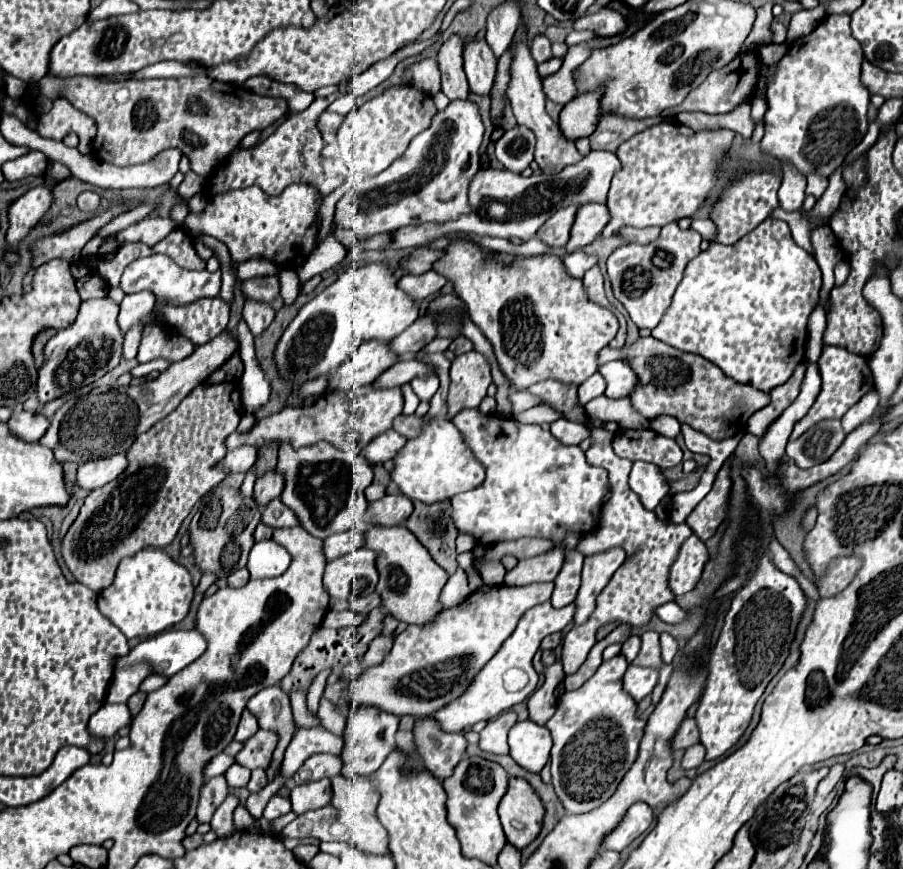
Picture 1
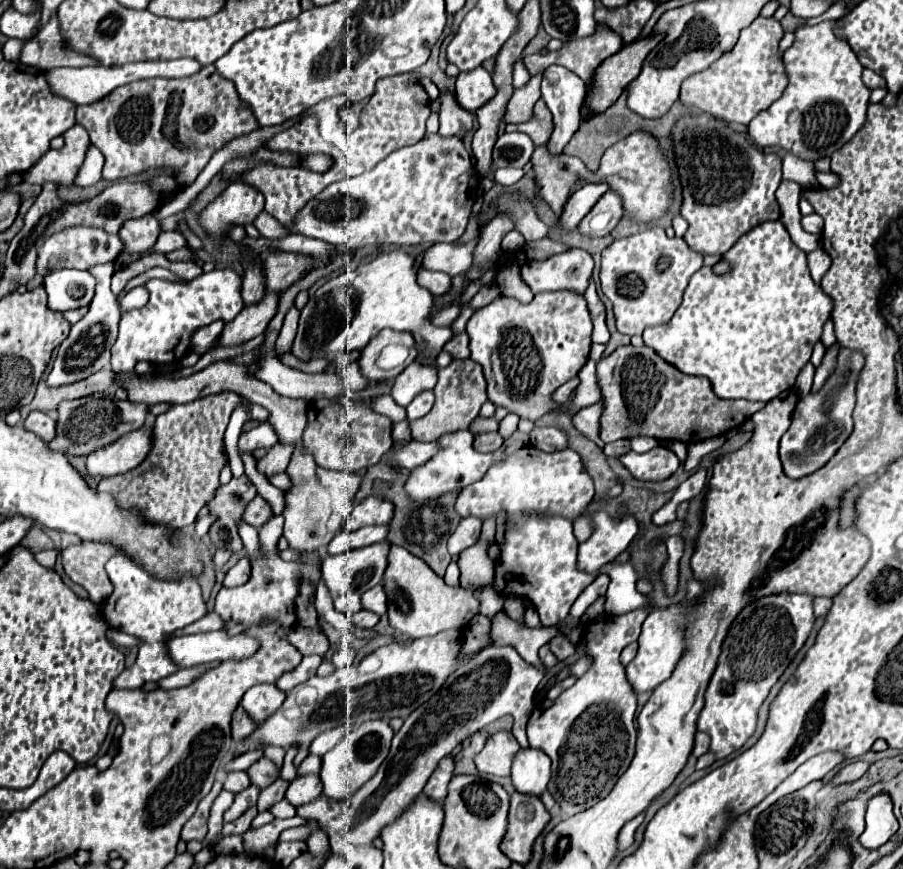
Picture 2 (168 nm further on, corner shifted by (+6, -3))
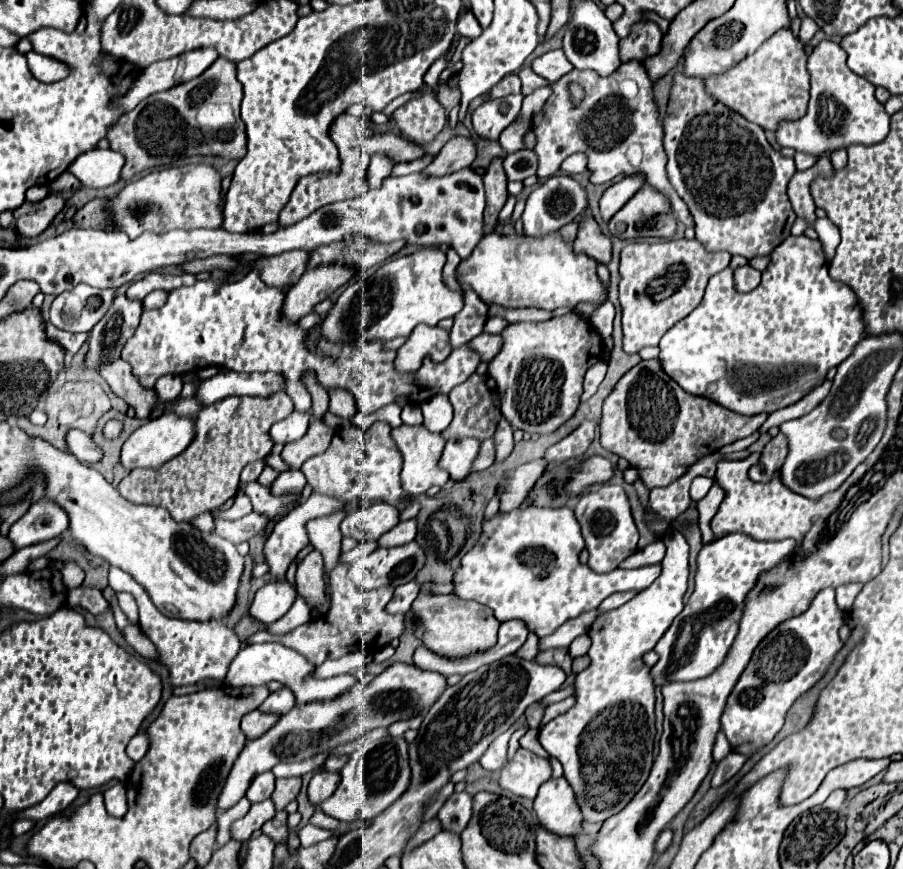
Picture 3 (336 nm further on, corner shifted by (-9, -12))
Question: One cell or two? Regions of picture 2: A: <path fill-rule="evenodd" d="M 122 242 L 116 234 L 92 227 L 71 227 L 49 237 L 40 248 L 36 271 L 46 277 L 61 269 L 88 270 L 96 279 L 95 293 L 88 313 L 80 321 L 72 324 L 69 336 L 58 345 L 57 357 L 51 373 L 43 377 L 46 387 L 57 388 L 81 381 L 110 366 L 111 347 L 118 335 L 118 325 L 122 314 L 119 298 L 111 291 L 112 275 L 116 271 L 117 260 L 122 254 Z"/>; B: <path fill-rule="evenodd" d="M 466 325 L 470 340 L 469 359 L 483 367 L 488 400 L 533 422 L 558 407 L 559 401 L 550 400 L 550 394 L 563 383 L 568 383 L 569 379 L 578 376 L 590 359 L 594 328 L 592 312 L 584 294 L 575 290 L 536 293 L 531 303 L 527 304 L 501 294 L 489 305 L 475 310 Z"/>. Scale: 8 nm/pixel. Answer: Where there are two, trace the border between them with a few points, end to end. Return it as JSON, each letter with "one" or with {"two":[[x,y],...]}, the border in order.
{"A":{"two":[[116,260],[97,263],[88,270]]},"B":"one"}

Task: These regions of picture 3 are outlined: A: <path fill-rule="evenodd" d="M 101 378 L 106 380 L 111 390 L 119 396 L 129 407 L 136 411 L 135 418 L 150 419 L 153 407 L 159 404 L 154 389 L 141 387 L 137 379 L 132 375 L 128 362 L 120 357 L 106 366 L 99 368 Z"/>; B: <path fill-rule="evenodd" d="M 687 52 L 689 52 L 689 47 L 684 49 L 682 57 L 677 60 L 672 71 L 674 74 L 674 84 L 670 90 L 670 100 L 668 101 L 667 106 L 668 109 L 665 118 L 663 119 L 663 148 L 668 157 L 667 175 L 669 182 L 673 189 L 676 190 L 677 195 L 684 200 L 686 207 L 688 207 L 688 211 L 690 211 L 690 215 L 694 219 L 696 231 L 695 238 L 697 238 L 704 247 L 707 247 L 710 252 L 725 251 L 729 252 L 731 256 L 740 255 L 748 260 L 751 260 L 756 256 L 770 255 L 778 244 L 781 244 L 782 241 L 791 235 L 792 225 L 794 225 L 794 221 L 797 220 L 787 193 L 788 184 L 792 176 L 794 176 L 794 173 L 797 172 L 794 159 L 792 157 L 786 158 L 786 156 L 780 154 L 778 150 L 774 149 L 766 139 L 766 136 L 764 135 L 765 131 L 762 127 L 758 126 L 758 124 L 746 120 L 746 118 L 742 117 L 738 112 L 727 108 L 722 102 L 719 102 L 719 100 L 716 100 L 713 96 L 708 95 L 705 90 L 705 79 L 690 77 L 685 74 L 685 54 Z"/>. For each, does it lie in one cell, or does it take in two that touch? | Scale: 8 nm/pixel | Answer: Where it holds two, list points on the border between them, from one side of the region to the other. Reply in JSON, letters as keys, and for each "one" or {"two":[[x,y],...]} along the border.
{"A":"one","B":"one"}

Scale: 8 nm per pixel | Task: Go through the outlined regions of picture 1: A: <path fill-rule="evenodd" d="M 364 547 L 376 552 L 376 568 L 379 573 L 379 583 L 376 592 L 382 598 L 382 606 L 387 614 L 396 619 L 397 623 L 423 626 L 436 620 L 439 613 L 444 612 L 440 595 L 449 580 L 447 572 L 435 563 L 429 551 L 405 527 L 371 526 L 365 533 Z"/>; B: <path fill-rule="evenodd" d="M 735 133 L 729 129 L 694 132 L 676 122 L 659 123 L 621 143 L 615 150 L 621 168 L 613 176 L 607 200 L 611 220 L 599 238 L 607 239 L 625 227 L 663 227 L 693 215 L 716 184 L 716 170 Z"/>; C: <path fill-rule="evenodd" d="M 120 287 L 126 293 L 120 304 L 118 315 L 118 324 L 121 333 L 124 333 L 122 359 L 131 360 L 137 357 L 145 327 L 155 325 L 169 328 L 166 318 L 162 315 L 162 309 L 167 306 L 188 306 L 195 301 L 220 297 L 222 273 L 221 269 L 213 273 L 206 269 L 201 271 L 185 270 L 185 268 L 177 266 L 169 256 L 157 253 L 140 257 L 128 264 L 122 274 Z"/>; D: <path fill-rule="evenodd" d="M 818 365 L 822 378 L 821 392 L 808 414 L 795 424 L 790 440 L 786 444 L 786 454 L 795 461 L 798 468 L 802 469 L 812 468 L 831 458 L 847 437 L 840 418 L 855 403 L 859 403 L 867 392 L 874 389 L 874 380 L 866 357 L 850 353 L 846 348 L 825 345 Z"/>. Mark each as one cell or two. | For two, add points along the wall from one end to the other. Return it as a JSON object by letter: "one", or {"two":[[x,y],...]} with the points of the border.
{"A":"one","B":"one","C":{"two":[[126,293],[148,289],[155,296],[155,302],[150,312],[124,333]]},"D":{"two":[[839,419],[821,419],[794,439],[790,439]]}}

